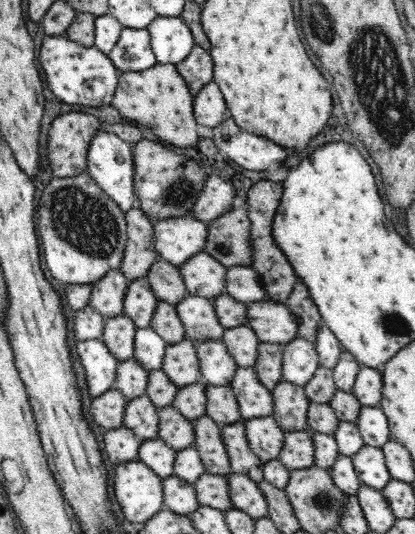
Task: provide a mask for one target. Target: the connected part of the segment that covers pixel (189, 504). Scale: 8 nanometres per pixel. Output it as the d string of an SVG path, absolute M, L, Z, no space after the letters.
M177 475L169 476L162 480L164 507L168 511L173 511L176 514L191 516L199 508L200 504L197 501L197 494L194 486L182 480Z

